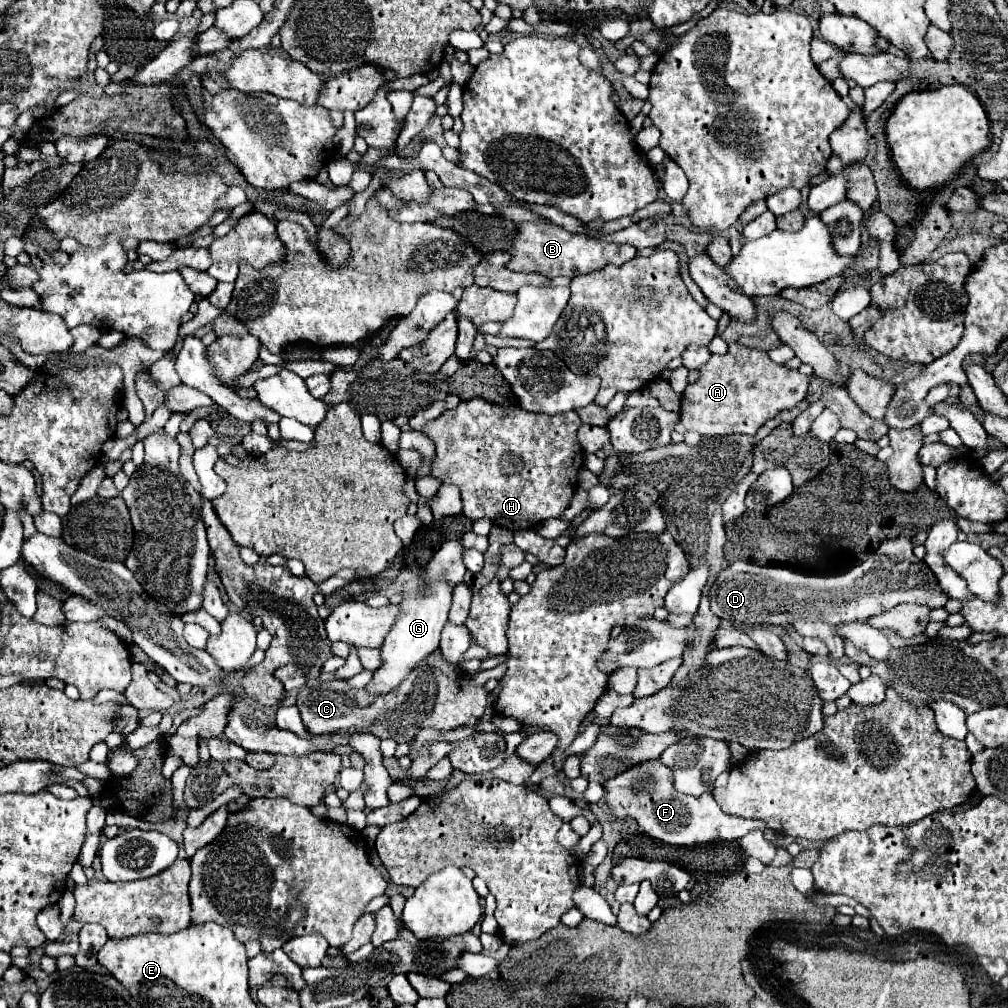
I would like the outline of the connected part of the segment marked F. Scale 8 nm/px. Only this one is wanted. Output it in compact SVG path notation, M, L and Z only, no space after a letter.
M659 761L635 765L625 773L619 773L611 781L603 783L603 787L607 795L607 805L617 819L633 817L651 839L669 845L693 847L715 841L735 841L741 839L747 831L761 829L761 821L749 821L723 813L711 793L705 793L705 797L697 799L675 791L671 785L671 771Z

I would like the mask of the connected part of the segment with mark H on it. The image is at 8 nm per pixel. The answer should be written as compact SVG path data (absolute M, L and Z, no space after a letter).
M485 399L461 401L453 415L443 413L435 421L429 421L423 429L423 433L427 433L437 447L431 475L461 489L463 513L471 521L487 517L495 525L509 531L529 529L541 521L561 517L569 507L577 487L577 473L585 463L585 453L575 437L579 425L581 419L575 411L563 415L545 415L525 411L517 405L495 405Z

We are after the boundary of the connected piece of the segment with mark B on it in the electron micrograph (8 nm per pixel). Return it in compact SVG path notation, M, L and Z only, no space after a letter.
M523 221L523 223L519 223L517 233L515 233L507 253L511 255L511 259L507 263L507 269L511 269L511 271L537 273L537 275L545 275L549 279L553 279L553 277L573 279L577 275L599 271L609 263L623 265L635 257L637 249L629 243L619 245L619 243L607 243L601 239L593 239L593 237L587 237L581 233L569 233L563 227L549 223L549 221L541 221L541 223Z

